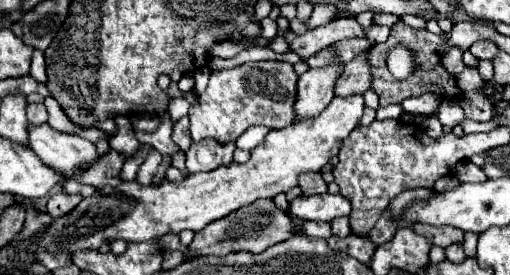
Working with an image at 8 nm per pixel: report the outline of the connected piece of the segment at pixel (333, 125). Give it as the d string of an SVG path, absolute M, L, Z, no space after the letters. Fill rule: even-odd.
M360 94L356 96L348 96L348 98L334 98L328 108L316 116L316 120L302 120L300 124L290 124L282 130L272 130L262 144L258 144L252 152L250 152L250 160L246 164L230 164L230 166L220 166L216 170L210 172L198 172L198 174L190 174L186 176L182 182L170 182L164 180L160 186L158 184L148 184L142 186L140 182L122 182L116 188L108 188L108 192L100 192L96 190L92 196L84 198L72 212L52 220L52 224L46 226L46 230L38 236L38 242L32 242L30 246L30 254L36 254L38 248L50 248L48 252L80 252L80 250L98 250L102 244L112 244L116 240L126 240L126 242L146 242L146 240L154 240L158 236L170 234L170 232L182 232L182 230L192 230L192 232L200 232L204 230L210 222L224 218L226 214L234 212L236 208L242 208L244 204L250 204L252 200L258 198L274 198L280 192L288 192L296 178L302 172L320 172L320 168L324 164L328 164L330 156L338 154L342 140L356 128L360 116L364 110L364 100Z

